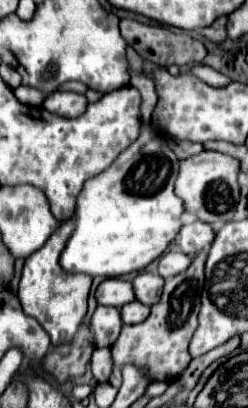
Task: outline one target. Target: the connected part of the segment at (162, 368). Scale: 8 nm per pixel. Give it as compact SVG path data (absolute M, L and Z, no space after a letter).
M207 249L197 253L197 257L193 259L193 263L185 273L179 273L165 281L161 301L151 307L151 315L143 323L123 325L121 335L113 345L115 369L109 377L109 383L113 387L121 385L121 367L125 363L147 367L151 379L165 379L165 381L177 379L187 369L187 365L191 363L191 355L187 347L197 329L197 313L201 305L199 299L205 283L205 259L207 259Z

